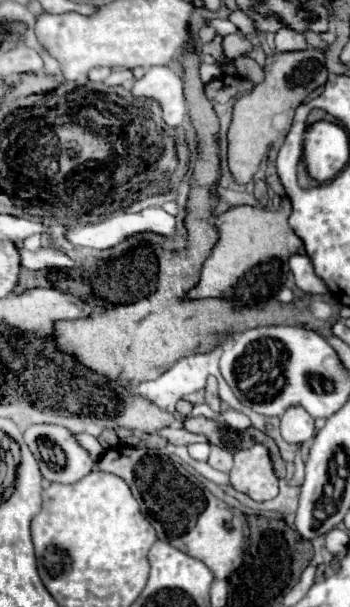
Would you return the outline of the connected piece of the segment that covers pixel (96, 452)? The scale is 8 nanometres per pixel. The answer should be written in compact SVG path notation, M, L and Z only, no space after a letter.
M72 432L72 436L74 436L74 440L92 456L92 460L98 460L102 454L104 454L104 446L98 442L98 438L96 436L92 436L92 434L84 434L84 432Z

